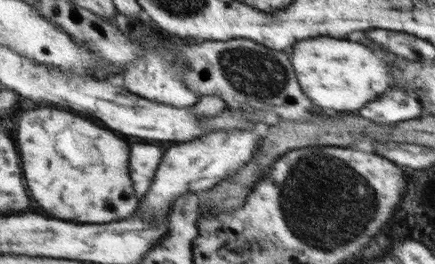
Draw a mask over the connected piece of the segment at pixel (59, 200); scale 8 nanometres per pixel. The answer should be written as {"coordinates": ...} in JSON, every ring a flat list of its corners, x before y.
{"coordinates":[[49,106,23,114,16,135,24,160,26,183,34,200,43,206,45,212,74,223,107,224,128,219,139,209,141,198,137,196,130,171,131,147,115,132,101,128,67,108]]}

